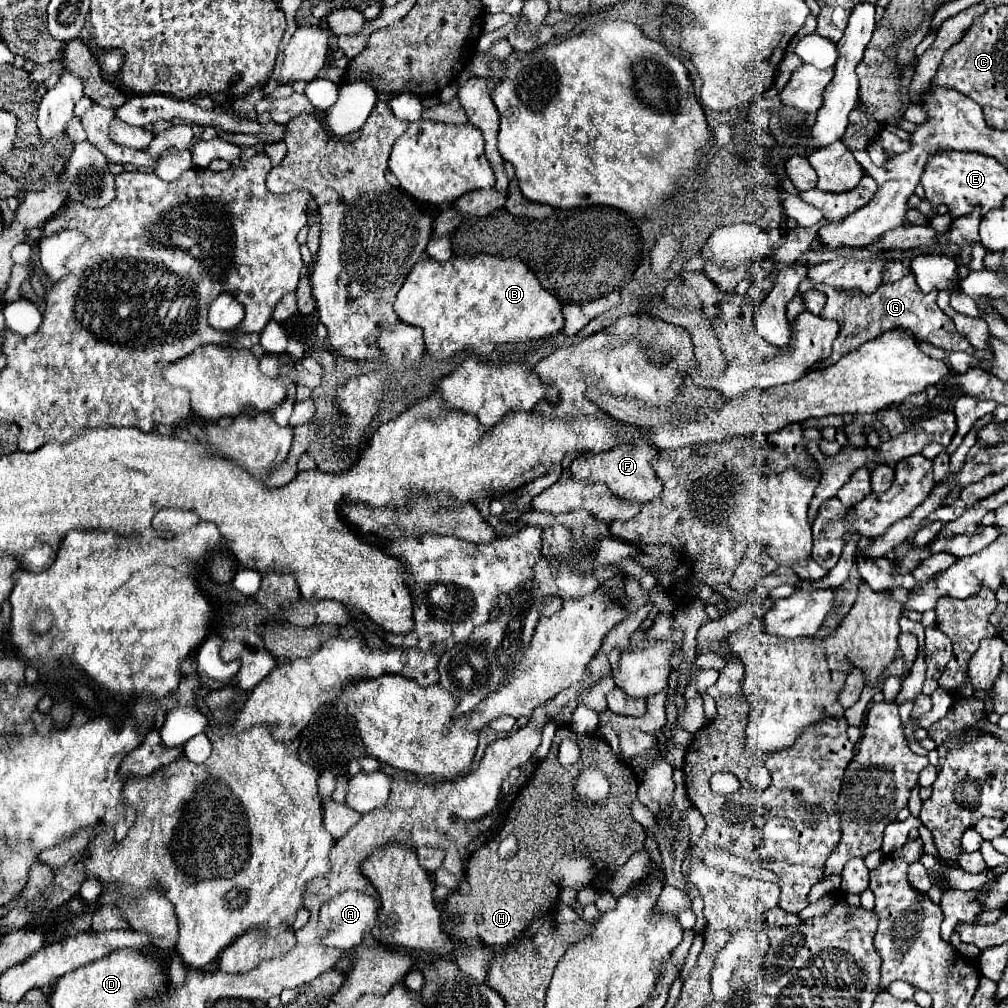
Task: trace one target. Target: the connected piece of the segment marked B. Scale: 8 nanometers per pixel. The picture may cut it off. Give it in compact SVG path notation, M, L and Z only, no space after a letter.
M497 255L453 257L445 263L433 259L421 259L411 269L403 287L395 299L395 311L403 323L421 327L425 333L425 349L433 359L447 359L457 351L473 349L483 357L503 351L517 351L505 347L521 347L527 351L537 341L547 339L563 329L561 303L541 287L533 271L519 259L501 259Z

